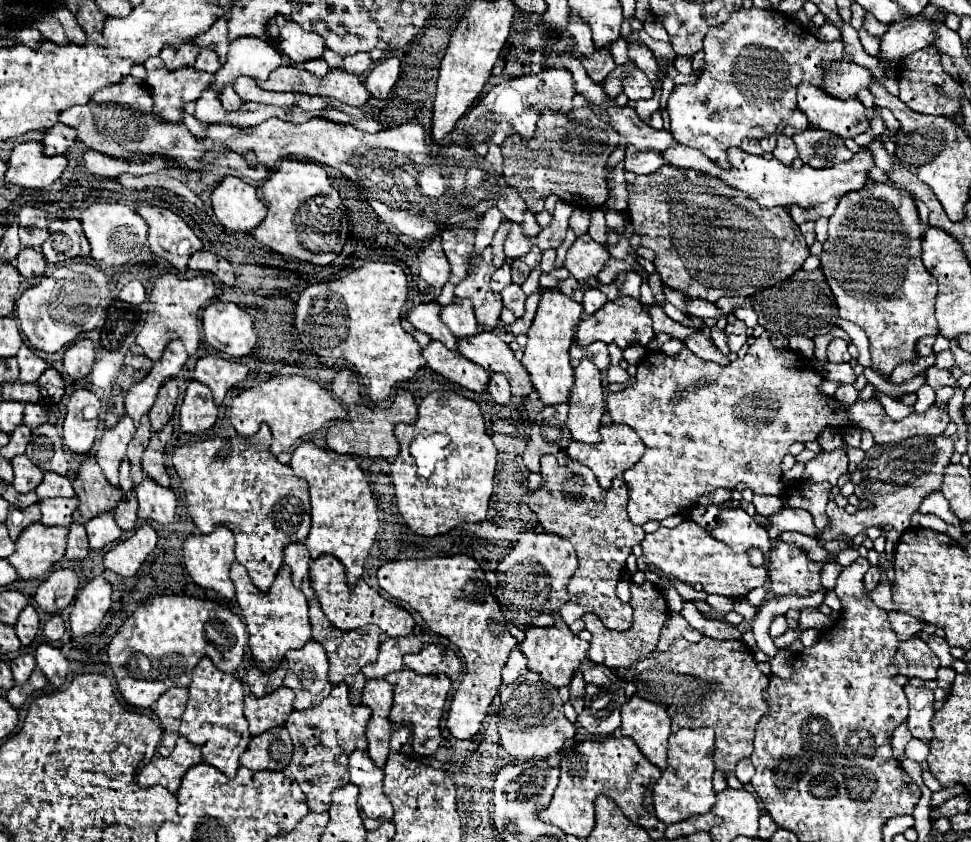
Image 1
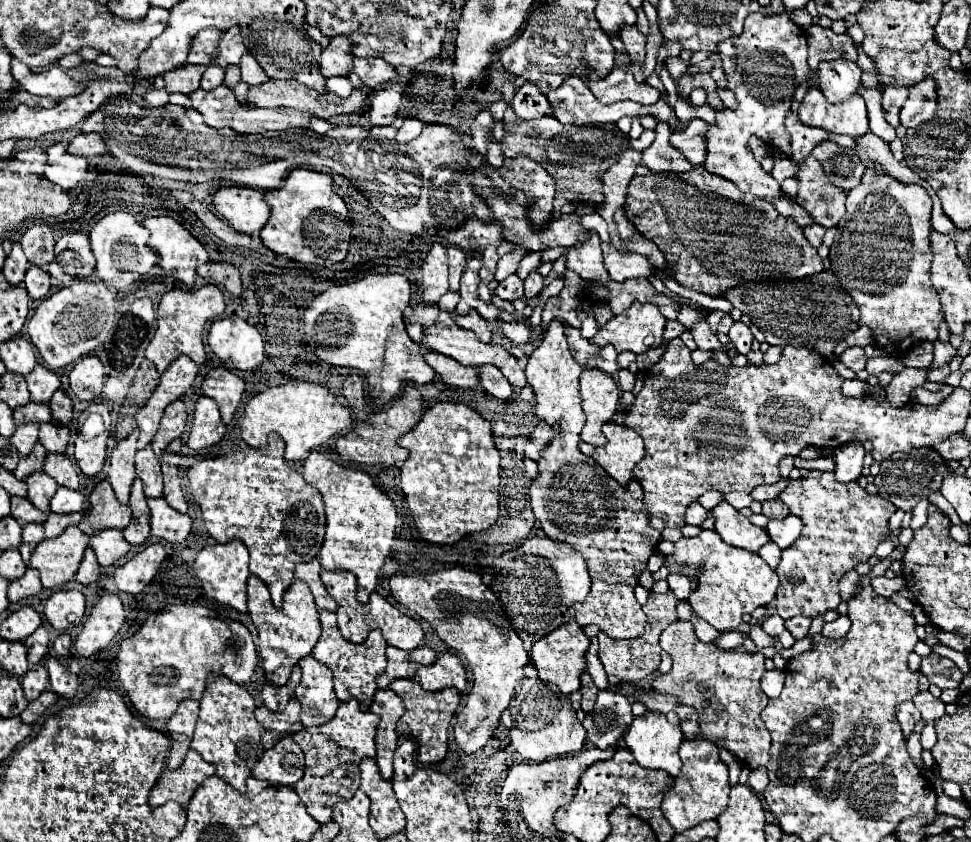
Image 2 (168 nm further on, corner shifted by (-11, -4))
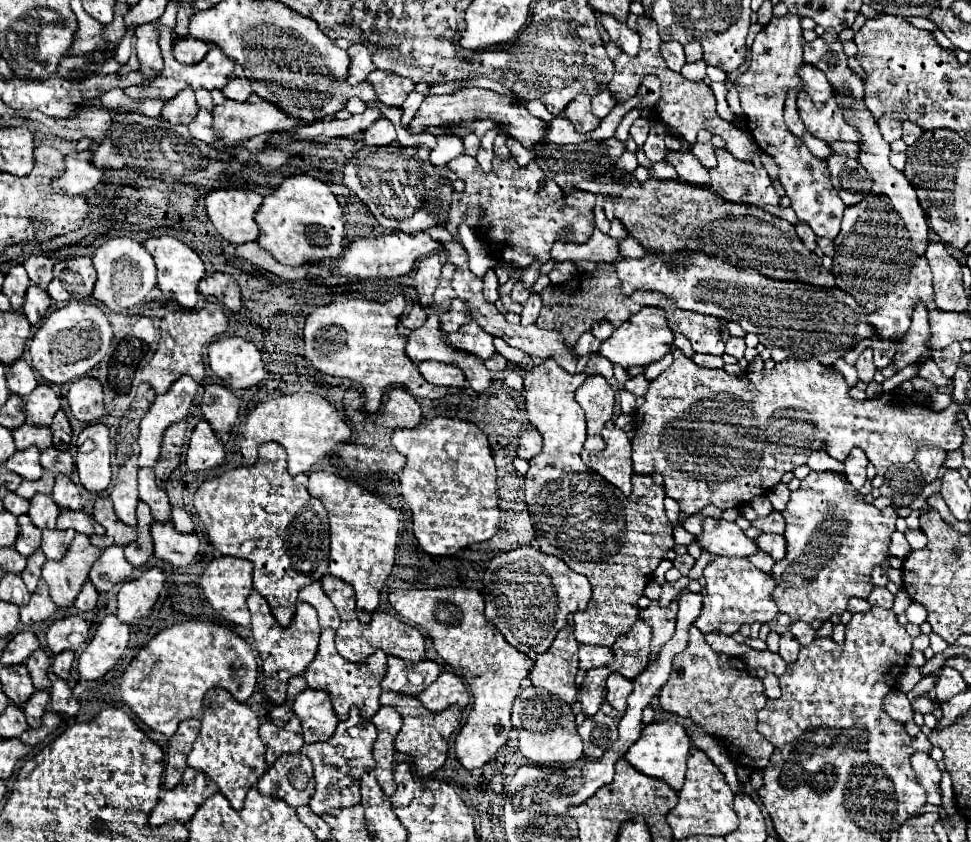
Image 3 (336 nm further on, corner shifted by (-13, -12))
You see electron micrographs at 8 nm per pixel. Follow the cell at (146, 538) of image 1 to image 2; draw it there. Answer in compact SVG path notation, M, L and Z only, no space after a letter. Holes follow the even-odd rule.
M160 543L148 545L144 551L134 555L130 561L126 561L122 567L118 567L114 573L118 591L128 593L128 595L142 593L142 589L154 579L164 557L166 557L166 553Z

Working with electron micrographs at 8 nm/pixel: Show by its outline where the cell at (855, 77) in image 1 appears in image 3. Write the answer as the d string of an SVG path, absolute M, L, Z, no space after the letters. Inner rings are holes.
M804 65L798 73L804 79L804 91L812 97L814 105L820 105L830 97L836 97L834 87L830 85L830 81L826 79L826 75L820 69L816 69L812 65Z

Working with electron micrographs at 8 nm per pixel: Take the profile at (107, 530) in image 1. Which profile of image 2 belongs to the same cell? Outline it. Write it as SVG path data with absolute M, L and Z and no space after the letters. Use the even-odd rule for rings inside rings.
M106 529L102 533L96 533L90 541L90 547L96 553L96 561L100 567L114 565L130 551L130 545L126 543L126 539L122 537L122 531L118 529Z

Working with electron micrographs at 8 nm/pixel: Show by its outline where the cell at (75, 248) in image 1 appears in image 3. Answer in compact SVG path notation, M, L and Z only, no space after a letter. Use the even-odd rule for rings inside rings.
M74 257L74 259L56 261L54 277L60 279L62 287L74 299L84 299L94 289L96 271L94 271L94 265L92 265L90 257Z

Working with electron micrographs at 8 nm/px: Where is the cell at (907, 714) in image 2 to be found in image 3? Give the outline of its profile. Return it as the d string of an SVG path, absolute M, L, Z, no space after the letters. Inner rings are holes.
M898 689L888 693L888 697L884 701L884 711L898 723L908 723L914 719L914 711L912 711L908 697Z

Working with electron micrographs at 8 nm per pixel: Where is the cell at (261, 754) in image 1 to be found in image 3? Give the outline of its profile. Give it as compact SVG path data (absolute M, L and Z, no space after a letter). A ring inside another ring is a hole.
M280 755L274 765L260 777L258 791L276 799L284 799L292 807L308 805L314 793L312 765L306 755Z

